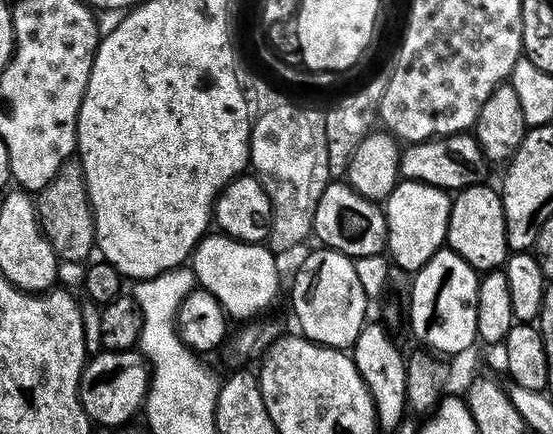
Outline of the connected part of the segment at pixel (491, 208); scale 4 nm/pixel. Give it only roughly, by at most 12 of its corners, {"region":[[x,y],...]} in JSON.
{"region":[[469,185],[449,207],[448,248],[478,271],[511,250],[500,192]]}

